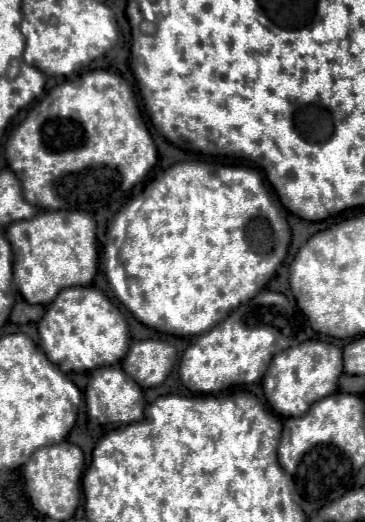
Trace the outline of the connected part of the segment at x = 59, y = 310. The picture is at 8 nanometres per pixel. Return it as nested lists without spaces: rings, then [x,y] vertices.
[[[94,286],[64,288],[56,300],[46,306],[46,314],[38,324],[40,346],[62,372],[90,372],[100,366],[118,366],[130,344],[128,324],[114,302]]]

